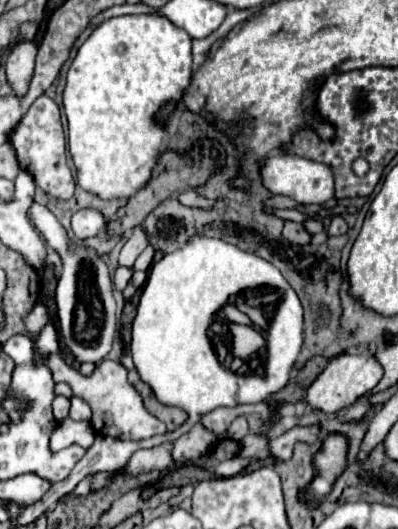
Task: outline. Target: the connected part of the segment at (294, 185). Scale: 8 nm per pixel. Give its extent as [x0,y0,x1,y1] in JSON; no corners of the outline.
[261,152,333,204]

